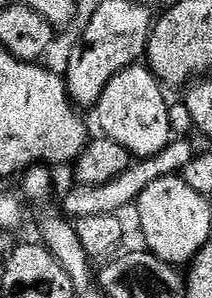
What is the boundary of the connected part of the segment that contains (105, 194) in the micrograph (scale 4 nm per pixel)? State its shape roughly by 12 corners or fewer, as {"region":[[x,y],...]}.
{"region":[[171,139],[112,182],[74,186],[65,215],[118,214],[194,160],[192,141]]}

